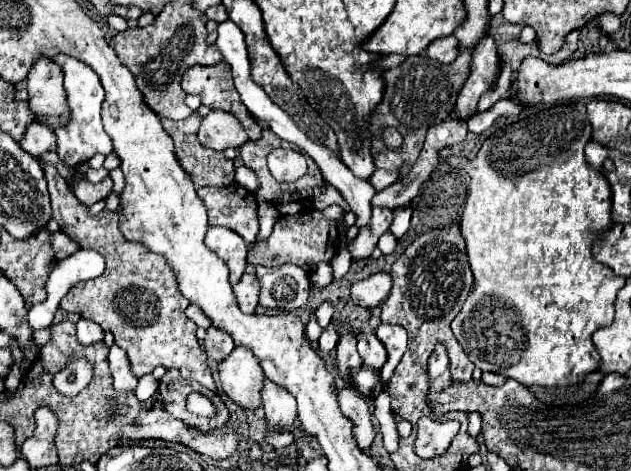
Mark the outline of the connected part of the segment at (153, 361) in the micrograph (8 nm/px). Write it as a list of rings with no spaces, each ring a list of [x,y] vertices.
[[[41,162],[41,168],[45,170],[49,184],[53,218],[59,222],[63,234],[75,240],[81,248],[99,252],[107,262],[107,268],[99,278],[77,282],[67,296],[63,296],[61,308],[67,312],[77,312],[79,316],[97,322],[103,330],[113,332],[115,344],[127,350],[131,370],[137,378],[153,372],[157,366],[165,366],[167,370],[179,370],[187,380],[197,380],[201,386],[219,394],[207,366],[207,354],[195,338],[197,326],[185,316],[189,302],[181,296],[173,268],[165,264],[165,256],[151,252],[145,244],[125,240],[117,226],[115,212],[101,210],[91,216],[89,208],[75,198],[55,166]]]

